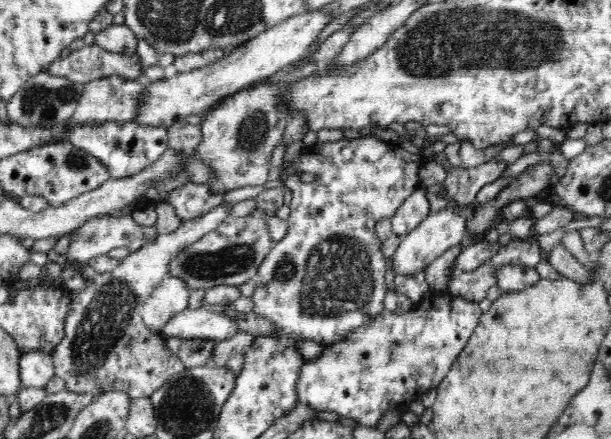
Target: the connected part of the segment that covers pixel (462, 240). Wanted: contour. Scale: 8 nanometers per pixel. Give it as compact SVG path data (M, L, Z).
M453 208L438 211L436 214L429 215L421 223L401 238L396 252L392 256L393 262L391 269L395 274L417 275L423 272L430 262L435 261L444 251L451 247L464 245L468 239L466 233L466 218Z

